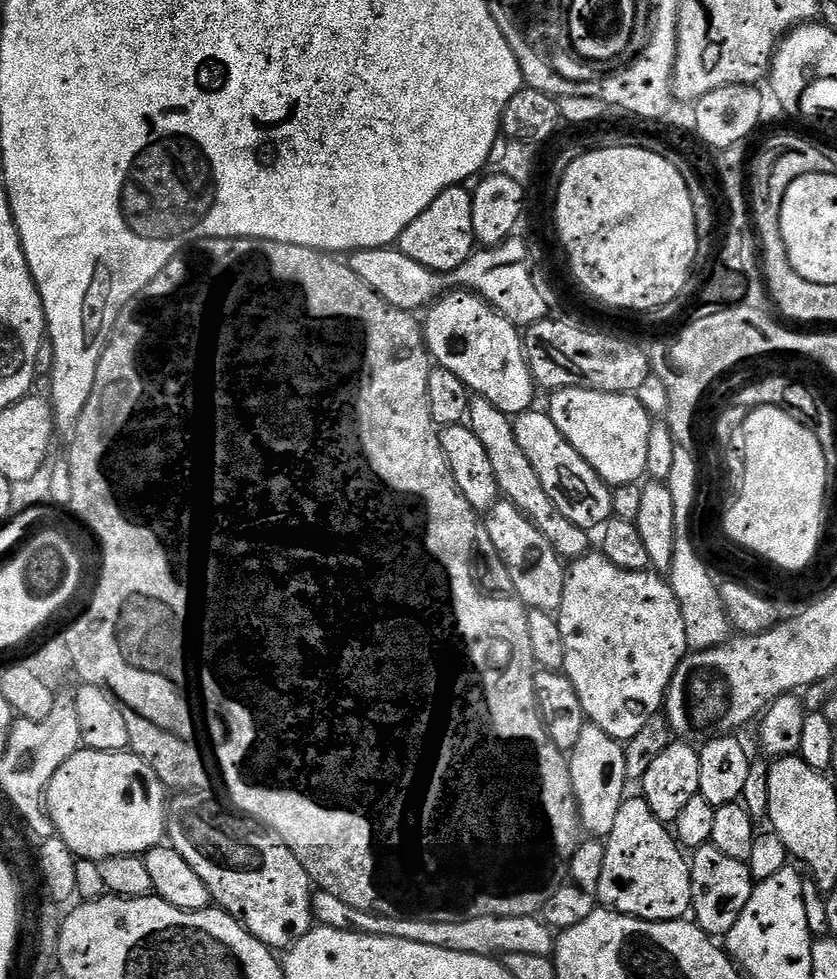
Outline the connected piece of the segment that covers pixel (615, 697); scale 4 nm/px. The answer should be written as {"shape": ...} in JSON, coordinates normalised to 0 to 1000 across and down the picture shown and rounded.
{"shape":[[[720,566],[694,568],[693,571],[682,573],[677,577],[671,613],[667,622],[667,636],[671,648],[671,660],[674,661],[674,681],[671,685],[686,701],[686,705],[695,717],[695,725],[701,739],[724,746],[724,750],[729,750],[729,754],[735,756],[742,758],[755,756],[757,750],[762,750],[767,746],[767,742],[772,742],[772,737],[777,737],[777,733],[785,731],[792,724],[793,712],[797,711],[798,702],[805,693],[805,684],[810,684],[810,680],[824,665],[820,656],[820,635],[815,635],[815,623],[802,596],[792,587],[779,582],[767,584],[743,582],[738,578],[734,578],[734,574],[725,572]]]}

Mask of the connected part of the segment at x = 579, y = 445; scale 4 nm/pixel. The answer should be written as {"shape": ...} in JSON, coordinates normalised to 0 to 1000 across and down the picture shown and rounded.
{"shape":[[[689,394],[670,396],[658,401],[659,410],[652,414],[662,435],[700,468],[700,472],[728,496],[759,494],[771,489],[772,459],[781,429],[760,402],[749,400],[716,400],[708,396]]]}

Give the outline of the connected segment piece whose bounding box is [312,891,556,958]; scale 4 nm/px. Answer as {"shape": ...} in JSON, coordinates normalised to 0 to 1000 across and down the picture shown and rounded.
{"shape":[[[384,910],[374,914],[373,930],[376,939],[389,948],[436,952],[456,958],[485,958],[485,962],[504,962],[504,966],[523,966],[527,970],[547,970],[547,974],[571,974],[589,979],[601,979],[609,974],[659,977],[664,966],[661,949],[644,935],[624,938],[582,936],[581,938],[562,938],[557,942],[509,942],[499,938],[449,936],[444,932],[423,930],[423,925],[413,925],[409,917],[399,917],[399,913]]]}

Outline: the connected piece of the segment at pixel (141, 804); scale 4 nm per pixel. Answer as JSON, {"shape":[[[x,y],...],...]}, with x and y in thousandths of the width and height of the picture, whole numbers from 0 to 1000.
{"shape":[[[104,762],[74,778],[55,810],[55,828],[66,853],[73,854],[94,877],[116,880],[133,874],[166,874],[188,865],[198,854],[202,820],[202,810],[189,791],[161,768],[123,768]]]}

